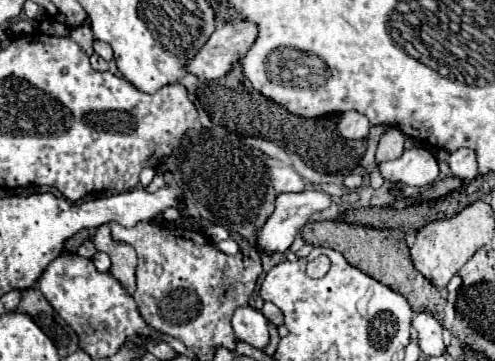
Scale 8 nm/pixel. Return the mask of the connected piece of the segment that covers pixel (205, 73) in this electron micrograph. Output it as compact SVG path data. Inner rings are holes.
M232 22L220 24L214 34L206 40L200 52L186 62L184 70L198 76L200 80L222 78L232 64L246 54L250 44L256 38L256 26L250 22Z

